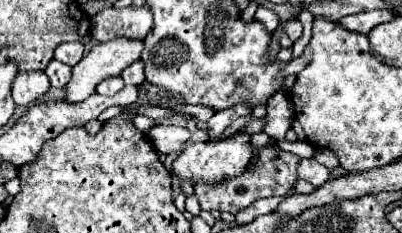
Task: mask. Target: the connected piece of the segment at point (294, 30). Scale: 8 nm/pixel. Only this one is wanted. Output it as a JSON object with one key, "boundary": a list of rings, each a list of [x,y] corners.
{"boundary":[[[289,18],[287,24],[285,24],[285,32],[287,36],[291,38],[291,42],[299,40],[301,38],[301,32],[303,32],[303,24],[297,20],[297,18]]]}

